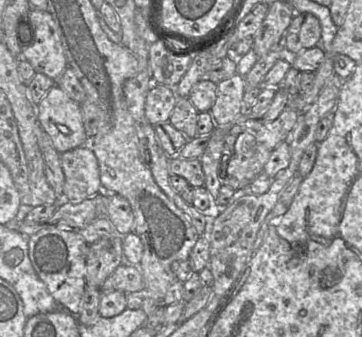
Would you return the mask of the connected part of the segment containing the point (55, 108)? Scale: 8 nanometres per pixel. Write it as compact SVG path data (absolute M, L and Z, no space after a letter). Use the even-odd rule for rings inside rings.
M59 86L50 88L37 105L37 118L60 154L85 145L81 104L72 100Z

